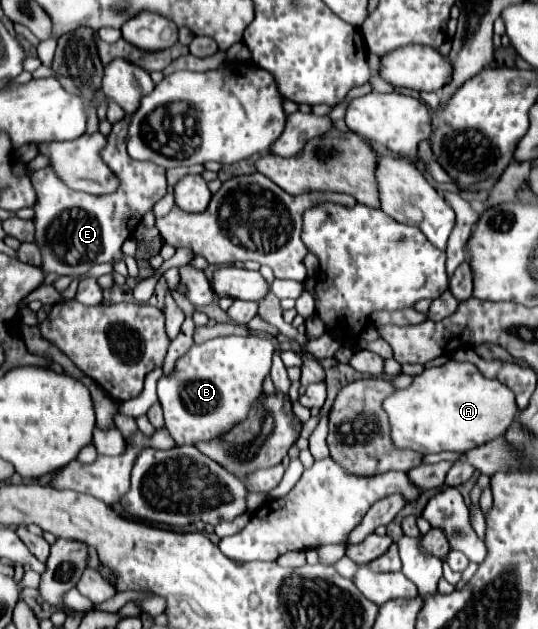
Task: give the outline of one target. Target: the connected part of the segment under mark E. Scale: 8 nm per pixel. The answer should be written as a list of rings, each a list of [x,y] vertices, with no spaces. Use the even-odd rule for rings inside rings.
[[[129,117],[113,125],[111,135],[107,137],[109,145],[101,151],[101,157],[117,175],[120,186],[113,195],[89,195],[69,189],[51,167],[39,169],[31,175],[33,187],[37,191],[35,203],[35,225],[37,225],[37,245],[43,253],[43,271],[57,275],[81,277],[95,263],[109,263],[121,251],[125,239],[129,239],[149,211],[165,193],[165,169],[153,163],[133,161],[125,149],[125,125]]]

